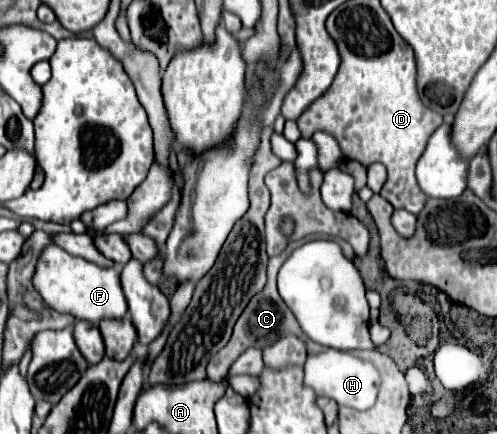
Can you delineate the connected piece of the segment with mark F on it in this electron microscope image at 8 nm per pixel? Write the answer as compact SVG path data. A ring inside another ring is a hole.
M49 244L43 248L35 274L33 286L53 310L71 314L79 320L91 320L97 324L103 318L123 318L127 316L127 300L121 288L119 270L117 268L101 268L95 262L89 262L79 256L67 254L63 248Z

